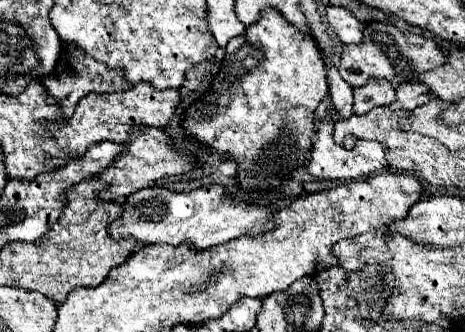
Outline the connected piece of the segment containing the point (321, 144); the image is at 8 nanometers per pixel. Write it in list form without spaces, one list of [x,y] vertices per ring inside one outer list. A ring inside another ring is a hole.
[[[325,118],[319,124],[319,130],[315,134],[313,140],[313,148],[311,148],[311,162],[309,162],[309,172],[317,178],[327,178],[327,180],[355,180],[361,176],[370,176],[379,173],[379,170],[387,168],[387,160],[385,160],[385,146],[377,144],[377,142],[365,142],[359,140],[355,144],[353,150],[347,150],[343,146],[337,146],[333,142],[333,122],[335,118]]]

